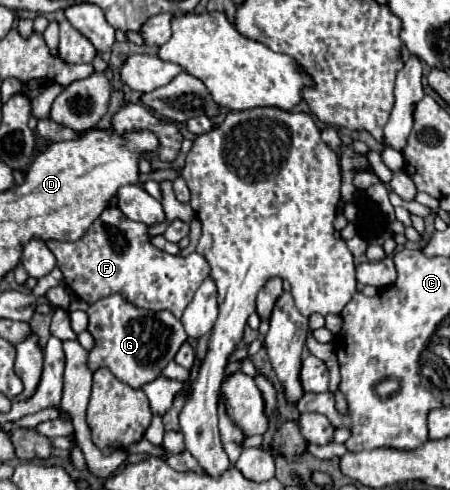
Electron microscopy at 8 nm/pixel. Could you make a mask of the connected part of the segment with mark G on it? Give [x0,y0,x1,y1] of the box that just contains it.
[87,295,187,389]

